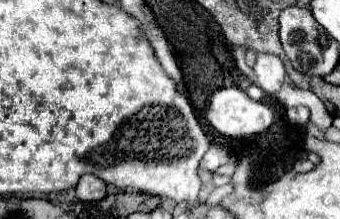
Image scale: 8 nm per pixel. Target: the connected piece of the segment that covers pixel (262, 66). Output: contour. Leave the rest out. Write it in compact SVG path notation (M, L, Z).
M259 53L257 55L255 73L257 73L255 85L259 85L273 99L277 97L277 93L287 83L287 71L285 71L281 59L275 57L275 55L269 55L269 53Z

